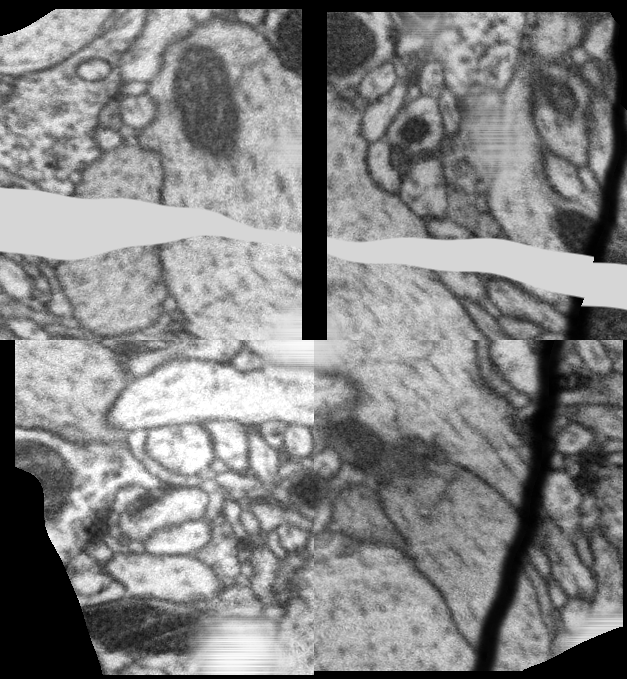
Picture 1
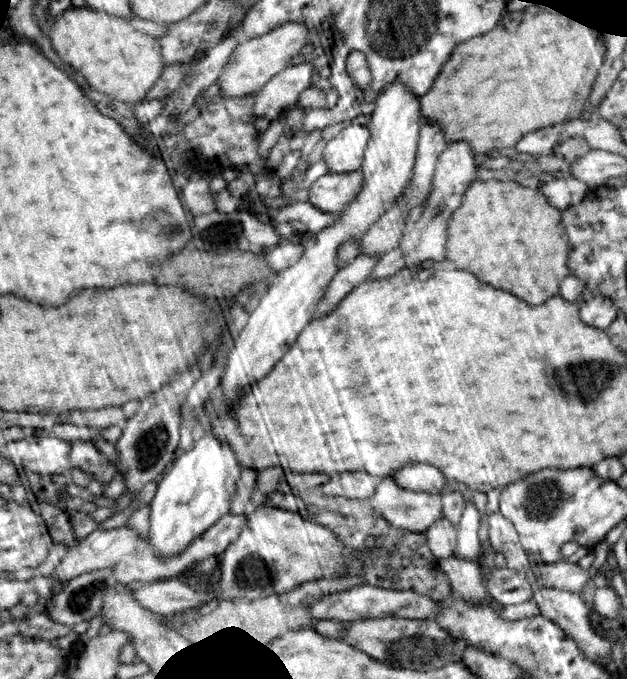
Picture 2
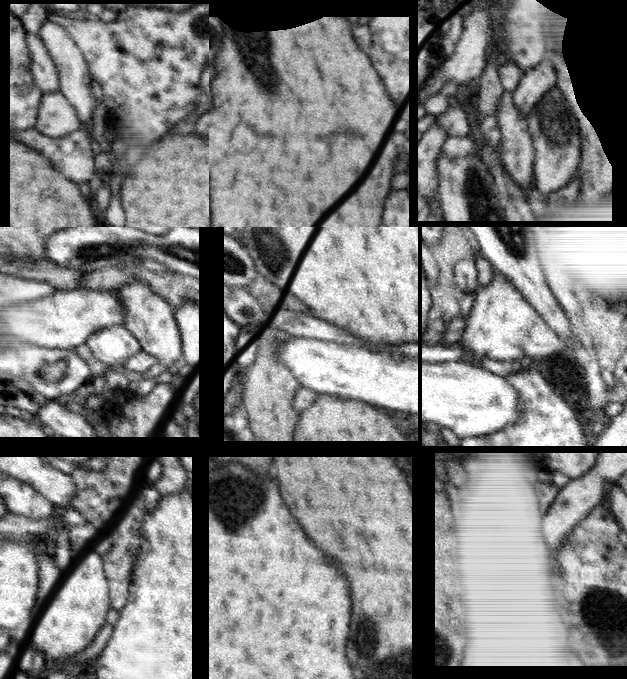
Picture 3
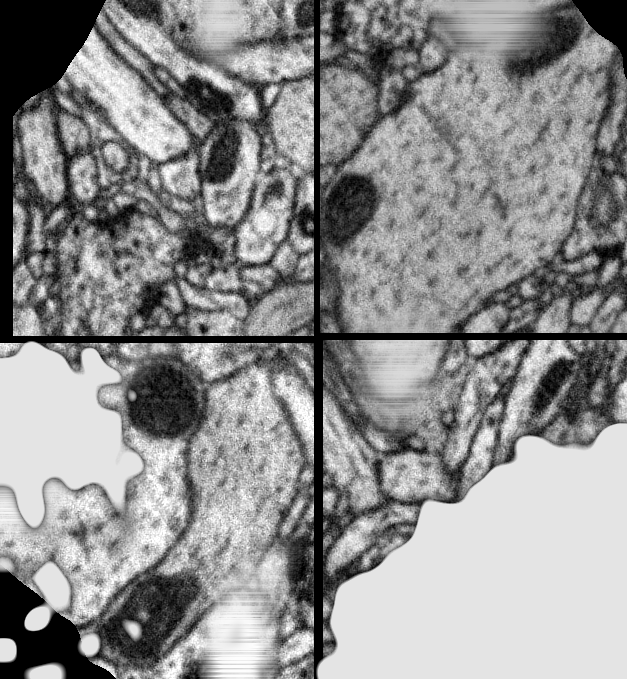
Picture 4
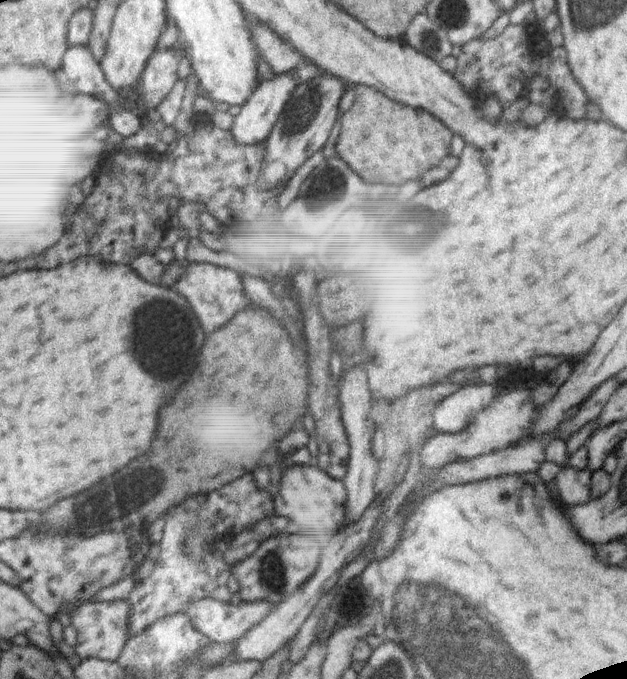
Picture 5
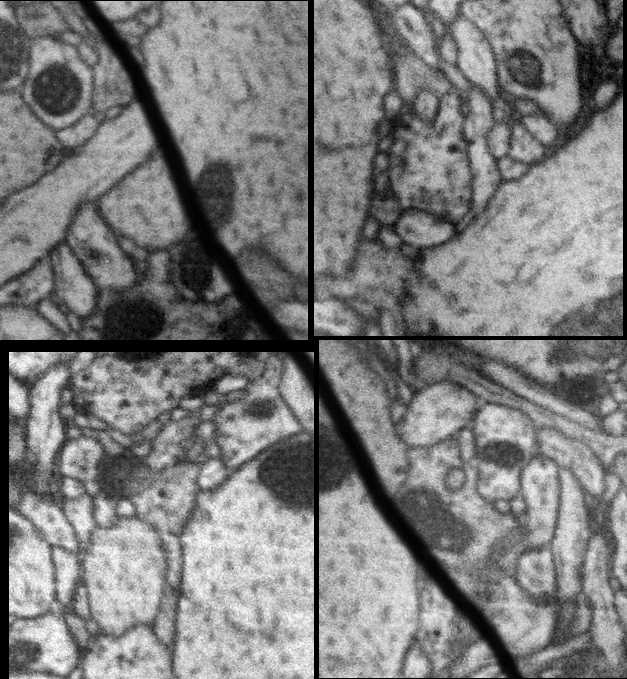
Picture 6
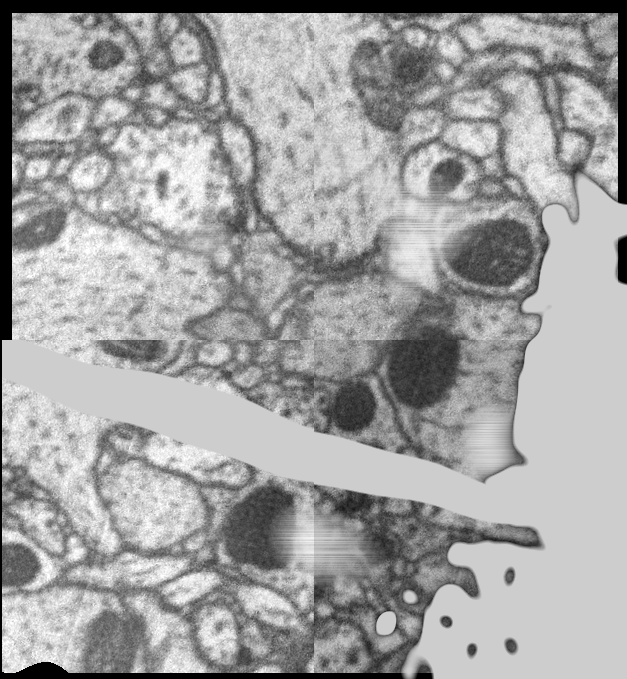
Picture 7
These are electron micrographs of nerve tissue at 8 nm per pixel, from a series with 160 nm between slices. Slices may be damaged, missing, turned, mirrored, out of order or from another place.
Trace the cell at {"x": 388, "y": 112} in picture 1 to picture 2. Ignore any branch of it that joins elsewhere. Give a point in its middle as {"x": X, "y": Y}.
{"x": 468, "y": 546}

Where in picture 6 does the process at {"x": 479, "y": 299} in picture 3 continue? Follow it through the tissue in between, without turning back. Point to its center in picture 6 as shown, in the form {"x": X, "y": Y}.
{"x": 438, "y": 411}

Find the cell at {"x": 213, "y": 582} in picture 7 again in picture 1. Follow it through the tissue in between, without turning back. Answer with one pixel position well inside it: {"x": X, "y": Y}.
{"x": 188, "y": 448}

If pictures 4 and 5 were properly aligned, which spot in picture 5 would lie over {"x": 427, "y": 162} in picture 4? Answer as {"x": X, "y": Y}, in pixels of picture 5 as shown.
{"x": 480, "y": 226}

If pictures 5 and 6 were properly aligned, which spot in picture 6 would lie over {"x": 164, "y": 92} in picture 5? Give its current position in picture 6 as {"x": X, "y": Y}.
{"x": 45, "y": 411}

